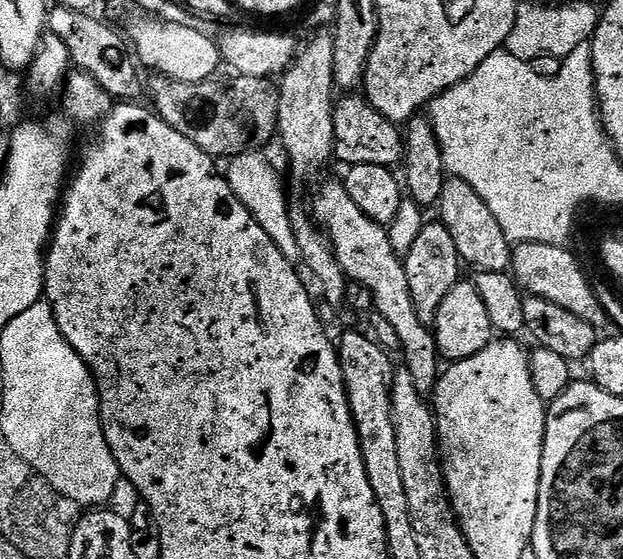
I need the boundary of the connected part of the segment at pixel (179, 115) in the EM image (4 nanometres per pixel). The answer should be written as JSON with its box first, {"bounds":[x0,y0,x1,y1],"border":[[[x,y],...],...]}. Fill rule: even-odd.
{"bounds":[146,74,280,160],"border":[[[241,74],[228,76],[232,78],[220,77],[213,76],[201,82],[183,82],[156,76],[153,77],[154,80],[149,86],[147,83],[146,90],[147,93],[148,90],[152,93],[153,103],[151,102],[151,105],[154,107],[155,113],[159,114],[166,124],[170,124],[170,128],[174,128],[174,132],[182,132],[182,136],[186,136],[186,140],[198,144],[198,148],[202,148],[202,152],[206,152],[213,160],[221,160],[220,158],[231,160],[234,156],[243,154],[249,145],[248,126],[260,126],[256,130],[256,134],[260,138],[268,138],[271,134],[273,137],[277,133],[276,121],[280,111],[280,95],[274,89],[271,81],[262,78],[251,78]]]}

